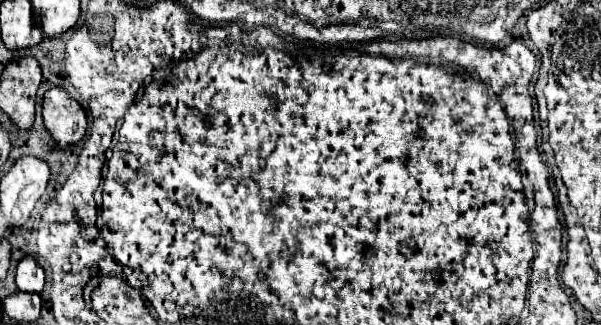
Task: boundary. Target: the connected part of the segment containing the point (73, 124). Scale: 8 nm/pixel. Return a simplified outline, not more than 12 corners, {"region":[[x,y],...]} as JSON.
{"region":[[64,88],[42,100],[44,124],[60,146],[86,134],[88,118]]}

